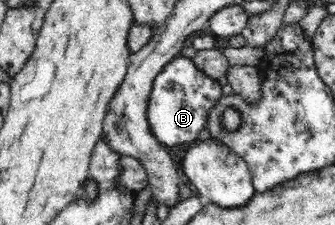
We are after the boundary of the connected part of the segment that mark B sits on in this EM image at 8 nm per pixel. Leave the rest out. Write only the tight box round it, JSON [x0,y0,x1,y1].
[147,53,222,146]

